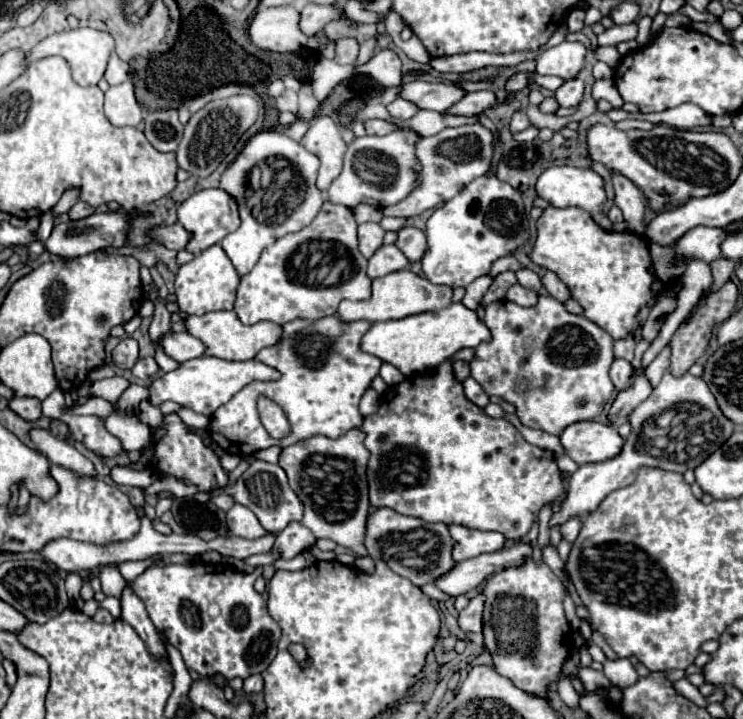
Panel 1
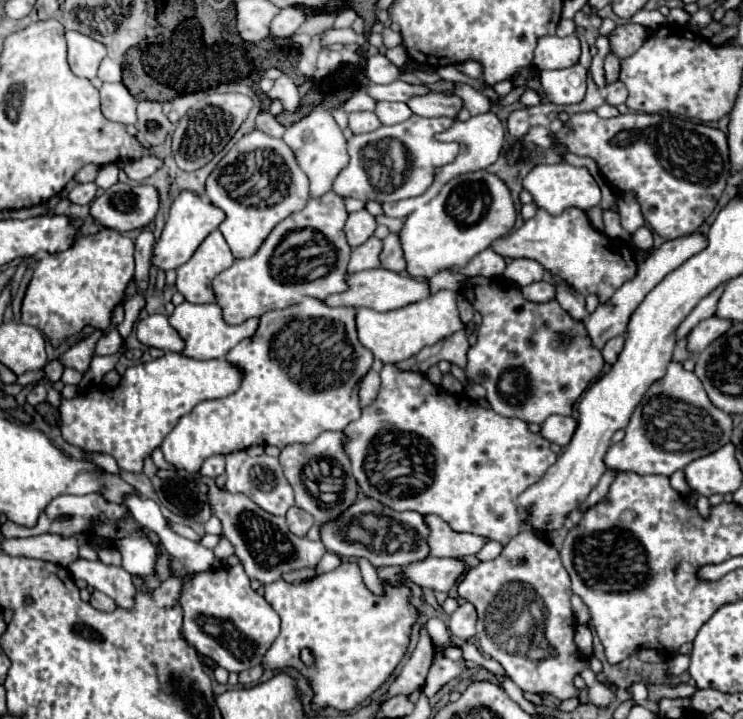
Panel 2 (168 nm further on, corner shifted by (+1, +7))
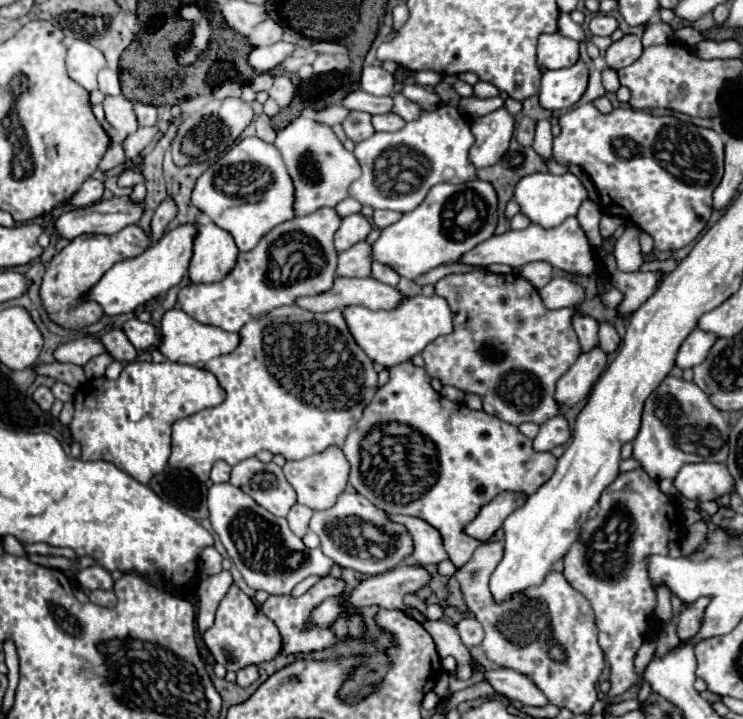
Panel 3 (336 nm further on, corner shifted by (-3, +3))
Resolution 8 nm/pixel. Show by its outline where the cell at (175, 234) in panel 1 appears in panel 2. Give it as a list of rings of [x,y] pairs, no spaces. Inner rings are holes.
[[[114,184],[90,204],[90,216],[112,230],[126,232],[154,222],[158,212],[158,192],[150,184]]]

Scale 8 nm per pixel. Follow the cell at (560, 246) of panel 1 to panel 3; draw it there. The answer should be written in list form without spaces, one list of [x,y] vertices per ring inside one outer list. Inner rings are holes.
[[[572,216],[572,218],[566,218],[558,228],[546,230],[538,224],[530,224],[526,230],[508,230],[502,236],[492,236],[490,240],[478,244],[466,256],[462,256],[462,262],[482,264],[482,266],[490,266],[490,264],[498,262],[498,264],[508,264],[512,268],[520,268],[522,264],[528,264],[528,262],[548,262],[554,268],[568,272],[568,274],[598,276],[600,264],[594,260],[594,256],[596,256],[596,252],[590,244],[586,232],[578,224],[578,218]]]

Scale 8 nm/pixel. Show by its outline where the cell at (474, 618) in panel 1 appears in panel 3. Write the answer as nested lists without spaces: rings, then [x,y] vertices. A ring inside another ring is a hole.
[[[474,616],[462,618],[458,622],[456,630],[458,630],[464,646],[468,646],[468,648],[470,646],[478,646],[484,640],[484,628],[482,628],[482,624],[478,624],[478,620]]]

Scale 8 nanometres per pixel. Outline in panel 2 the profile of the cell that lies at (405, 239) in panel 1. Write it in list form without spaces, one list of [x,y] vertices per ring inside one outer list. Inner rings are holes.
[[[390,234],[382,240],[382,252],[380,252],[380,266],[386,268],[386,270],[392,270],[392,272],[398,272],[402,274],[404,268],[406,268],[406,262],[404,262],[404,256],[402,256],[402,248],[400,248],[400,242],[398,242],[398,234]]]

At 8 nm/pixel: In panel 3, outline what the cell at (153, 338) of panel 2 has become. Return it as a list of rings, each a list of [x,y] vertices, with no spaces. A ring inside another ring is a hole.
[[[132,318],[130,322],[126,322],[122,326],[122,330],[126,332],[128,340],[134,344],[136,350],[146,350],[146,348],[152,348],[152,346],[160,346],[160,342],[162,342],[160,330],[154,328],[150,322],[140,322],[140,320]]]

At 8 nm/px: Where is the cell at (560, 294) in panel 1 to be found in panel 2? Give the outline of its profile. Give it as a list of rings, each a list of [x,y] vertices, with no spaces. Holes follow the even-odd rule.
[[[566,284],[556,286],[556,300],[578,322],[584,322],[586,316],[590,316],[588,310],[586,310],[586,304],[584,304],[584,296],[580,292],[576,292],[576,290],[572,292],[572,288],[566,286]]]

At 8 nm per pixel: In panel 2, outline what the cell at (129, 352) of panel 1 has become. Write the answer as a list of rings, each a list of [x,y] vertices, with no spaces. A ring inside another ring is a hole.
[[[108,326],[106,330],[102,330],[102,338],[96,342],[96,348],[94,348],[94,354],[98,356],[108,356],[108,354],[114,354],[122,344],[122,338],[116,330],[116,326]]]

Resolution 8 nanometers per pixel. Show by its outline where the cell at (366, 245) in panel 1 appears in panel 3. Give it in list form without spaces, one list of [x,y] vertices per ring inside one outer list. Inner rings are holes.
[[[350,214],[342,220],[342,226],[338,228],[336,236],[334,236],[334,246],[338,252],[344,252],[348,248],[352,248],[354,244],[366,240],[366,236],[370,234],[372,224],[362,216],[362,214]]]

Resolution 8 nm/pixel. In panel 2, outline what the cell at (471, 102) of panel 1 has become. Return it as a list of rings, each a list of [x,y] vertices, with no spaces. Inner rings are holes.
[[[422,94],[422,96],[412,96],[408,102],[408,108],[424,118],[432,118],[432,116],[448,116],[448,118],[456,118],[458,110],[462,108],[462,100],[452,94],[452,96],[444,96],[444,94]]]

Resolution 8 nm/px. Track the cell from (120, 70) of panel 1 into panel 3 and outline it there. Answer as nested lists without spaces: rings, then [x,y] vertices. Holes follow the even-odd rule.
[[[110,68],[100,70],[100,74],[98,74],[98,84],[100,84],[100,90],[102,90],[104,94],[112,94],[112,96],[122,94],[122,90],[120,90],[120,80],[118,80],[118,70],[110,70]]]

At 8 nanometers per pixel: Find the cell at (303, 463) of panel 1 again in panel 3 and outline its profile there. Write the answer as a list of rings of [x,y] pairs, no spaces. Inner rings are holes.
[[[328,446],[324,452],[318,452],[314,456],[308,456],[302,460],[288,460],[284,464],[284,474],[298,494],[298,504],[304,504],[312,510],[328,510],[336,504],[336,498],[346,490],[350,464],[344,458],[342,448]]]

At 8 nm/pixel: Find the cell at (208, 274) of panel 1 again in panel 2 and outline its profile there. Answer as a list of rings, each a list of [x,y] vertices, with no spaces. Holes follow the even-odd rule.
[[[220,230],[210,232],[204,242],[198,246],[194,256],[176,270],[176,288],[184,294],[188,302],[194,304],[206,304],[214,302],[212,294],[212,280],[222,270],[230,268],[234,264],[234,256],[220,234]]]

